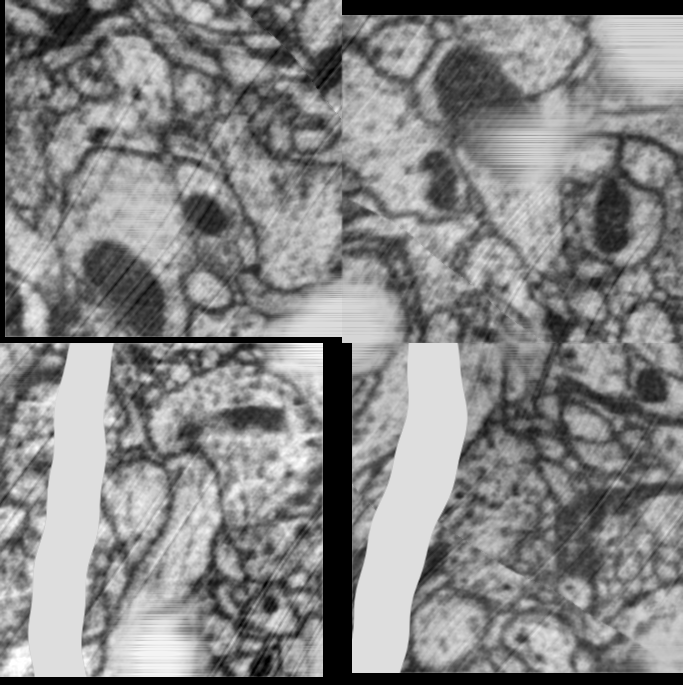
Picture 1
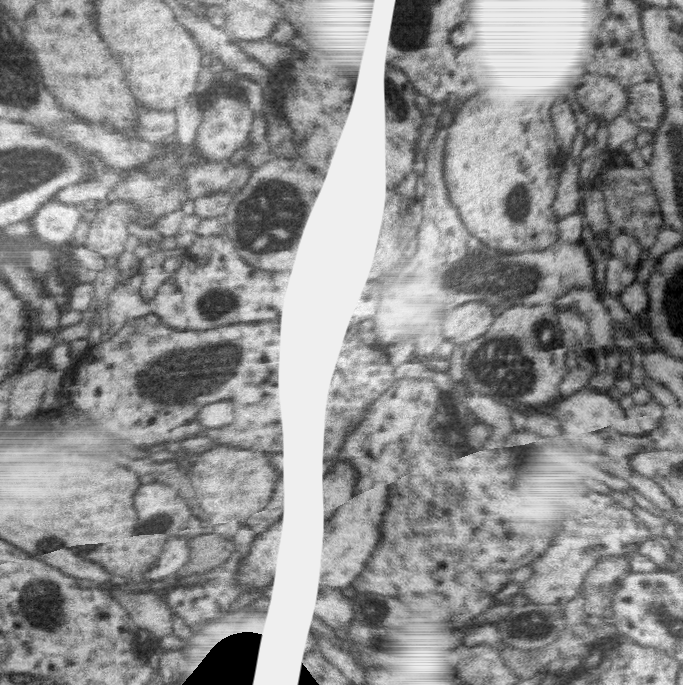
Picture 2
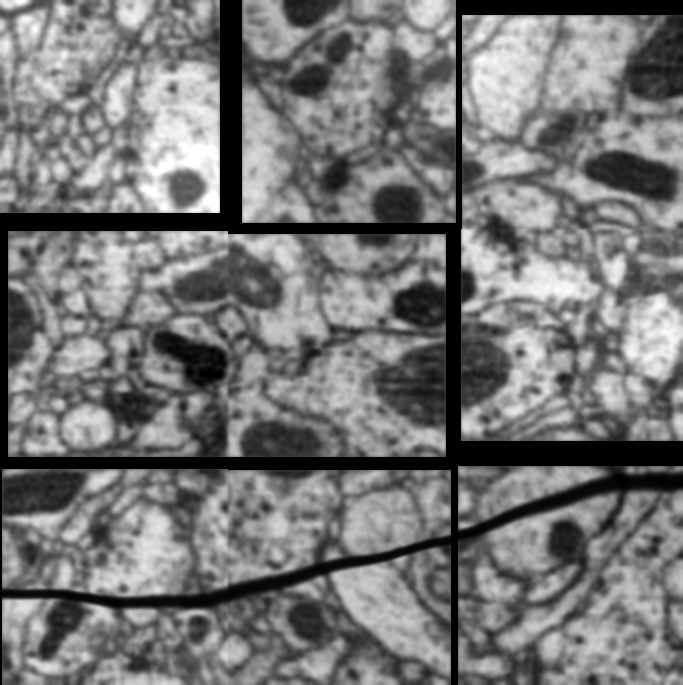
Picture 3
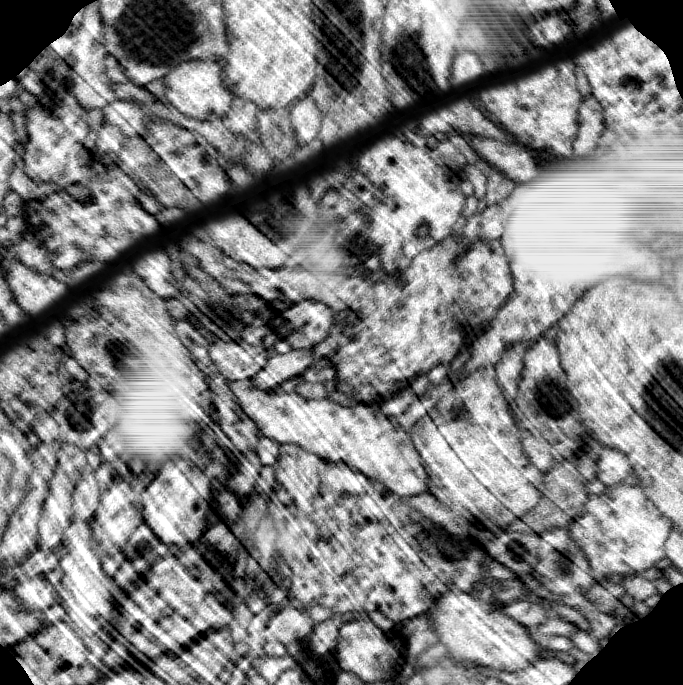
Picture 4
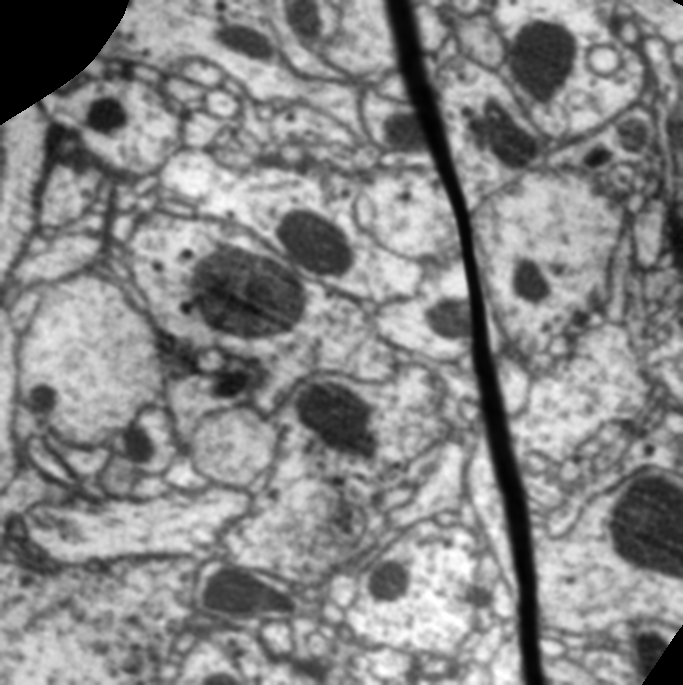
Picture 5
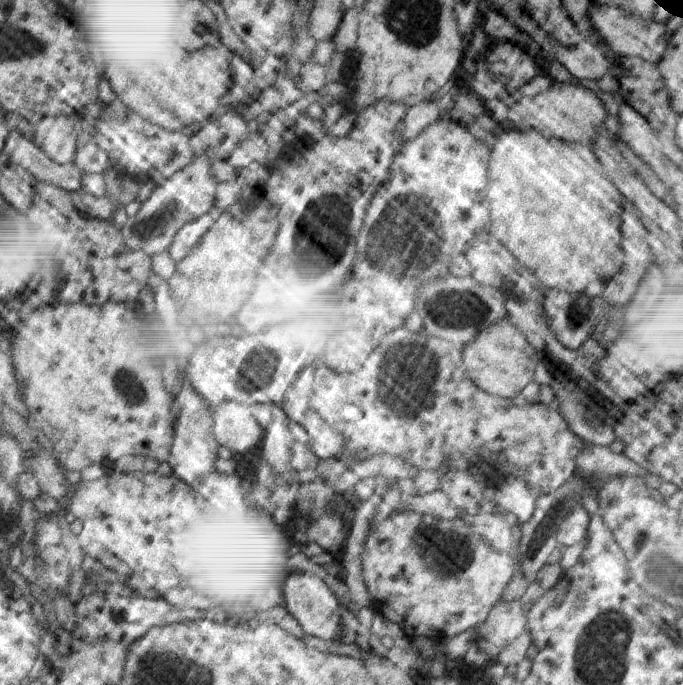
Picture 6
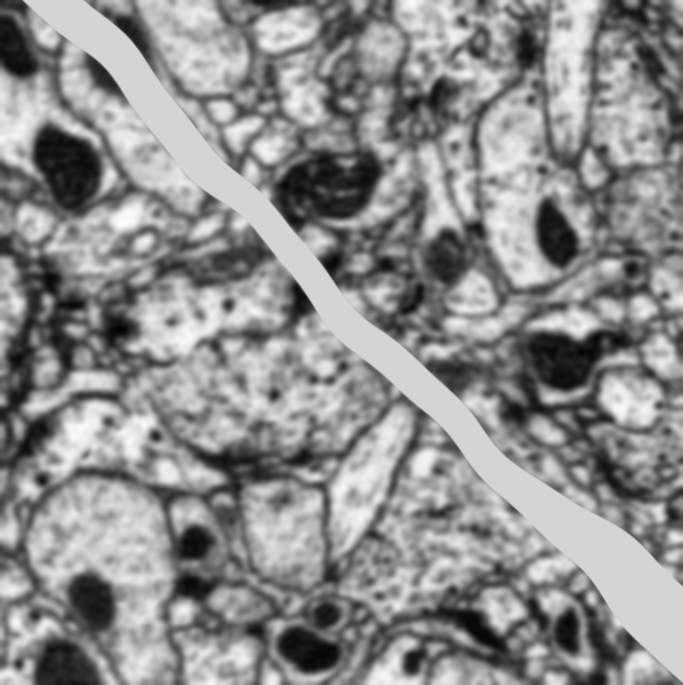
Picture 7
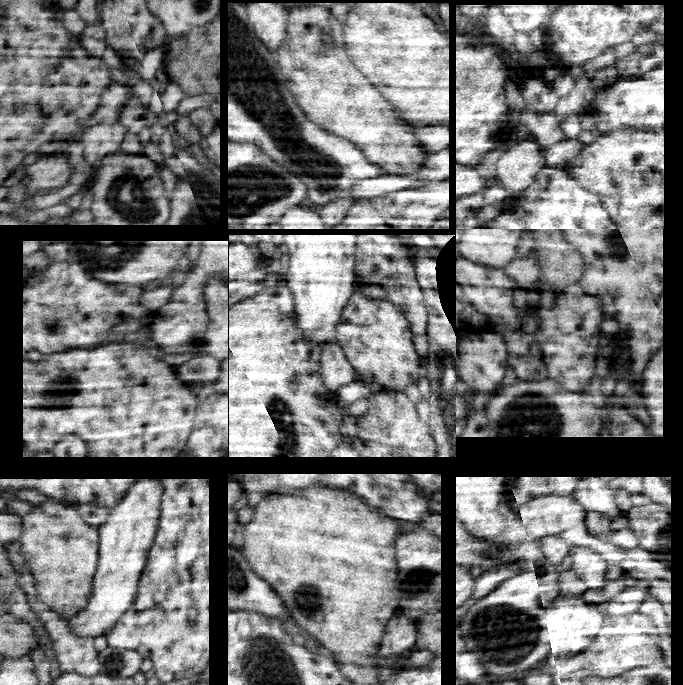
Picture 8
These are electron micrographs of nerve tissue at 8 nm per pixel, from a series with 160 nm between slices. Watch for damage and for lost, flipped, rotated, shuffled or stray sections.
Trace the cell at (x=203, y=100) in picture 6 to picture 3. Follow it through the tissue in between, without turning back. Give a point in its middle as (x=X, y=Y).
(x=505, y=77)

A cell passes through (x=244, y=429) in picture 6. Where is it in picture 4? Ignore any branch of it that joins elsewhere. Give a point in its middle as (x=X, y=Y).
(x=237, y=362)

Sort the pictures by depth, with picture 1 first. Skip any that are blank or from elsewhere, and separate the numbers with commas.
1, 4, 7, 8, 2, 3, 5, 6

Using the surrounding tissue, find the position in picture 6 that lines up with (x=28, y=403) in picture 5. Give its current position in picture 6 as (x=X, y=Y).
(x=639, y=214)

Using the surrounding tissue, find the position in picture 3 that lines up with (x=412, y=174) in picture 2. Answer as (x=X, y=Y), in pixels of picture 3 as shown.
(x=317, y=151)

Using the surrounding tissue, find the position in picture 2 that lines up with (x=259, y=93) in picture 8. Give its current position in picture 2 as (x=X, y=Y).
(x=7, y=78)

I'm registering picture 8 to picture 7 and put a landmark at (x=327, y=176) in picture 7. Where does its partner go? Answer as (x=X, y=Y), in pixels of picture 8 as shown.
(x=536, y=413)

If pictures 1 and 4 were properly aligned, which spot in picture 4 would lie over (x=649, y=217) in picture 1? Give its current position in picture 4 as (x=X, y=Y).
(x=241, y=240)

